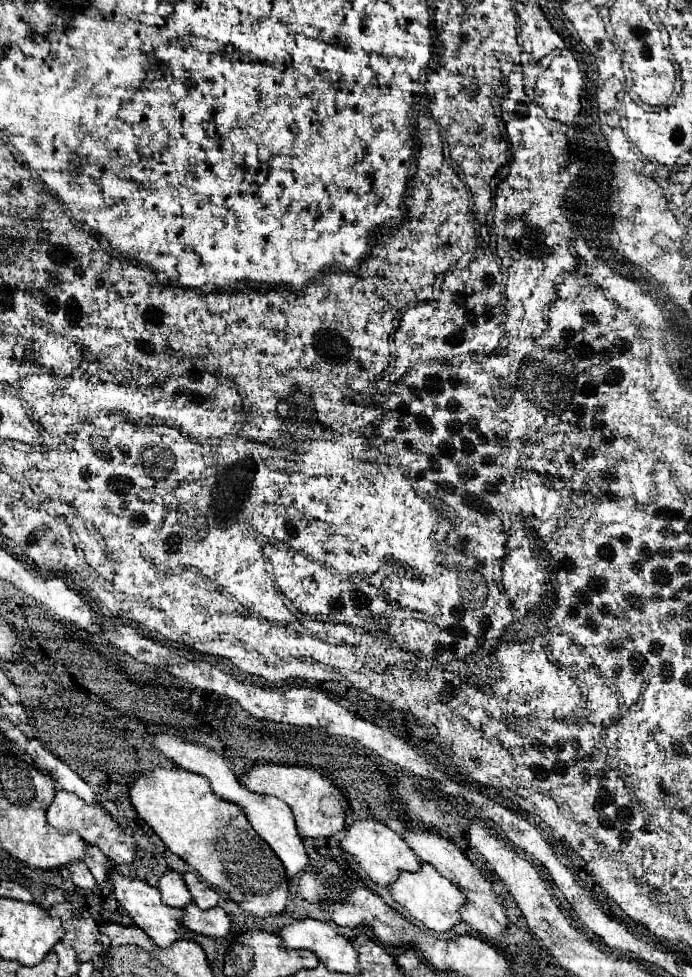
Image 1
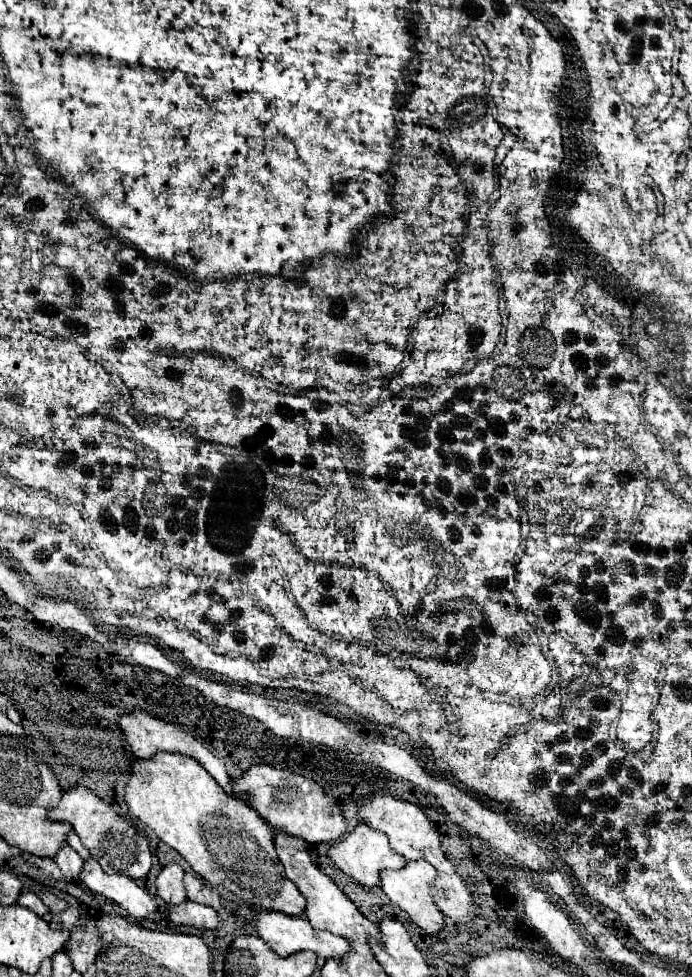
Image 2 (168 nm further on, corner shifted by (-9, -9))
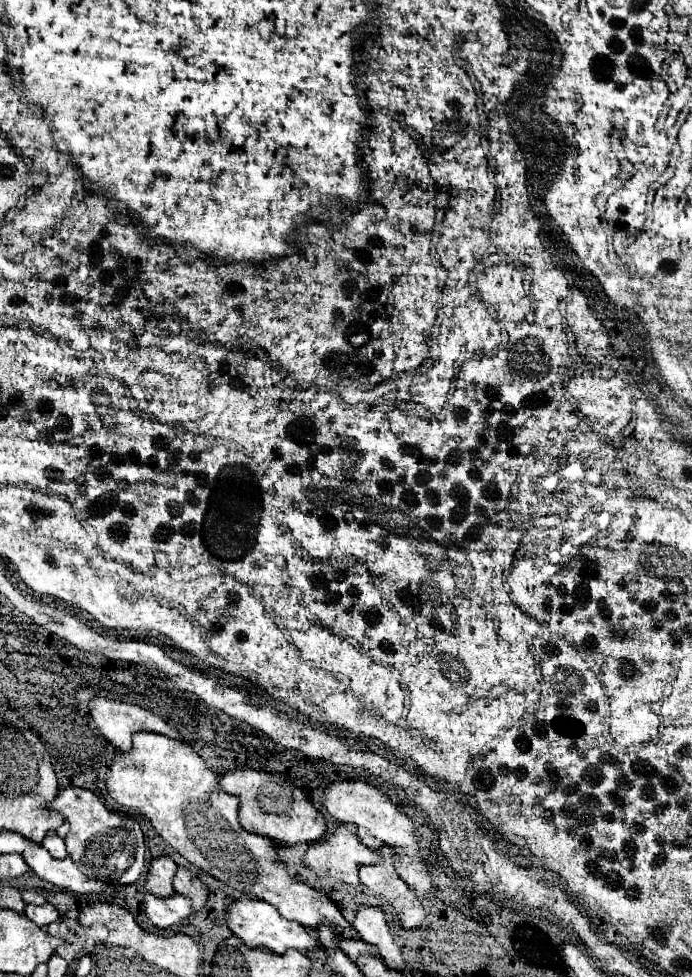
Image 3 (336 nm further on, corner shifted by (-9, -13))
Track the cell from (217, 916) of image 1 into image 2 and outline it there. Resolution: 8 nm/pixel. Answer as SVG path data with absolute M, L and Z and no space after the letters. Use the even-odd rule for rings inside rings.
M185 902L181 906L171 906L169 908L169 918L179 924L179 926L189 926L189 928L201 928L201 930L215 930L219 928L219 916L213 908L197 904L197 902Z

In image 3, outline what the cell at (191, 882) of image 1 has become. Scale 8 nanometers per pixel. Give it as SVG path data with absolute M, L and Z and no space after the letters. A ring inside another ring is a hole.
M179 868L175 878L173 878L173 888L175 892L183 894L185 898L191 900L193 910L201 910L207 902L207 888L205 884L189 870L189 868Z

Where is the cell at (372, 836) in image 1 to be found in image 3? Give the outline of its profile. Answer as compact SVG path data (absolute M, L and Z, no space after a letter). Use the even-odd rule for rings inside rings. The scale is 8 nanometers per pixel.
M339 824L335 832L331 834L325 834L317 844L317 846L311 846L305 856L303 856L303 864L307 868L311 868L319 878L335 878L335 880L341 880L345 884L353 884L357 886L359 884L359 876L357 876L357 868L361 864L371 864L371 862L379 862L379 856L363 846L355 834L355 826L349 826L349 824Z

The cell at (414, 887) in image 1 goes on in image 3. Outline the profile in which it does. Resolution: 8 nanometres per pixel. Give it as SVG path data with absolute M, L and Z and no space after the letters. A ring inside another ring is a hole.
M379 850L381 862L359 866L359 880L377 896L383 896L399 916L403 928L419 928L425 920L421 902L413 896L413 890L399 878L393 868L393 856L389 850Z

